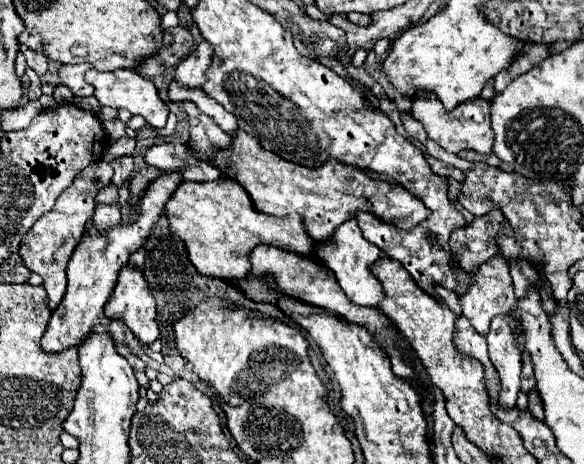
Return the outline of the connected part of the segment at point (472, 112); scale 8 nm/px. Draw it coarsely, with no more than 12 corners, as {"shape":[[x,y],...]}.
{"shape":[[432,90],[410,98],[410,114],[446,152],[490,154],[488,100],[444,110]]}

